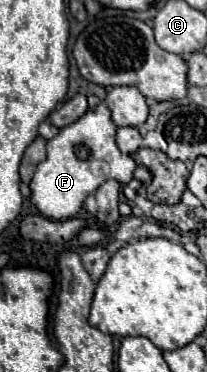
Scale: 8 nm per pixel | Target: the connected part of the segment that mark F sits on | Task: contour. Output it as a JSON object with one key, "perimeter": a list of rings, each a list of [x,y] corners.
{"perimeter":[[[100,103],[98,107],[88,109],[82,119],[62,127],[60,133],[48,141],[48,157],[38,163],[30,181],[32,203],[42,215],[58,221],[76,217],[84,199],[94,193],[106,179],[116,179],[122,185],[132,179],[136,163],[132,157],[120,153],[114,141],[116,129],[118,127],[112,121],[110,109]]]}

